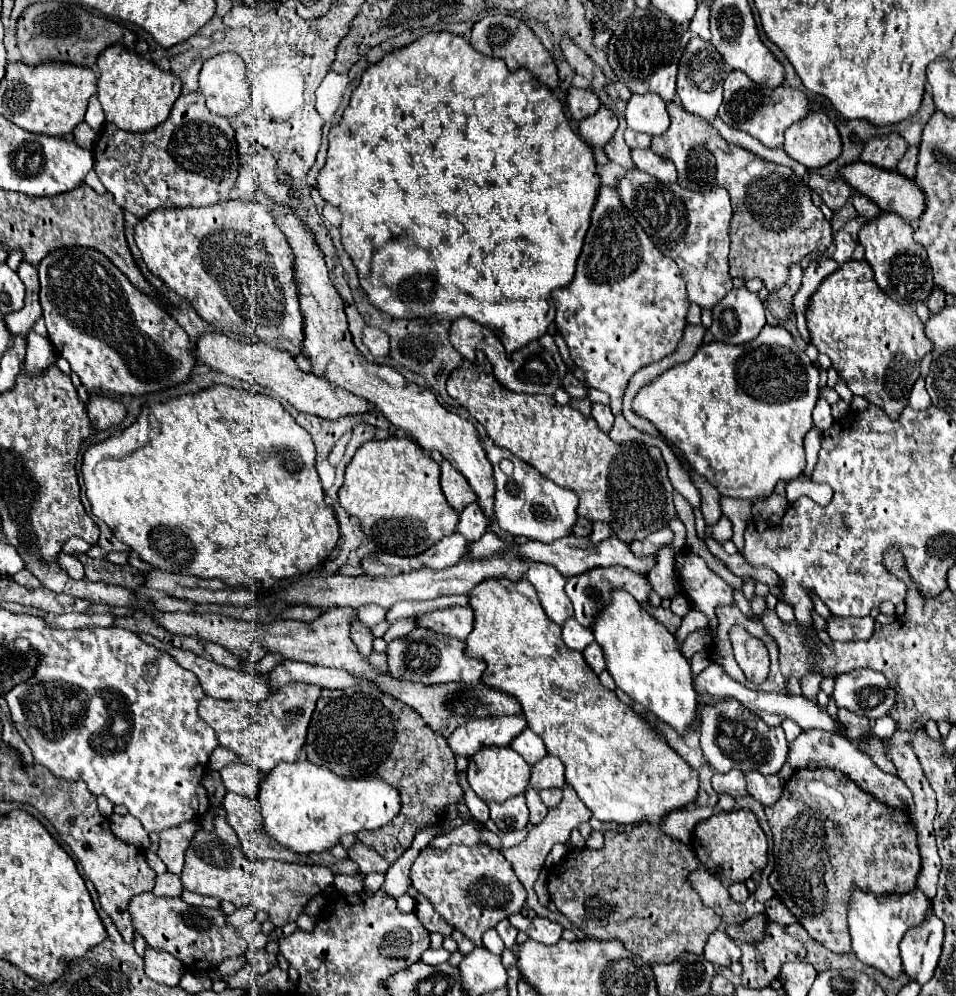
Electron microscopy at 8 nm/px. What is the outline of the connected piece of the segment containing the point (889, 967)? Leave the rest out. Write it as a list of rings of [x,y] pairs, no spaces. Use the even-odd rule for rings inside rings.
[[[913,890],[907,894],[891,894],[891,896],[873,896],[855,892],[849,910],[849,932],[853,938],[855,956],[875,968],[881,970],[889,978],[899,978],[903,972],[899,944],[905,932],[923,920],[923,910],[927,910],[927,896],[921,890]]]

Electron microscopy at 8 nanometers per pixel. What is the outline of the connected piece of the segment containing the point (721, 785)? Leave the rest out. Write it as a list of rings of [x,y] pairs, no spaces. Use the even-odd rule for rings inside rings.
[[[729,770],[725,774],[715,772],[713,774],[713,790],[717,794],[727,794],[735,800],[751,796],[749,790],[747,790],[747,776],[741,770]]]

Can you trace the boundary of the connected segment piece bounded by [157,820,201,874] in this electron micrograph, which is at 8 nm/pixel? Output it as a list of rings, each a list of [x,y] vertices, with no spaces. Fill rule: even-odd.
[[[183,822],[171,830],[159,832],[159,858],[167,864],[167,870],[173,874],[181,874],[185,852],[193,840],[193,836],[201,830],[199,822]]]

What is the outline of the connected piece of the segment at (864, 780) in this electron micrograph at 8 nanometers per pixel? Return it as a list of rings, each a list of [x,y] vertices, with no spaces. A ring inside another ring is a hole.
[[[821,729],[803,731],[801,736],[789,746],[789,764],[791,764],[793,770],[822,767],[843,770],[845,776],[849,776],[857,786],[861,786],[861,790],[865,790],[867,794],[871,794],[879,802],[883,802],[887,806],[901,808],[901,810],[907,810],[909,808],[909,812],[915,810],[913,794],[909,792],[909,788],[895,774],[887,774],[887,772],[877,770],[863,754],[859,754],[859,750],[855,750],[851,746],[851,742],[847,738],[839,738],[839,734],[833,734],[833,732]]]

